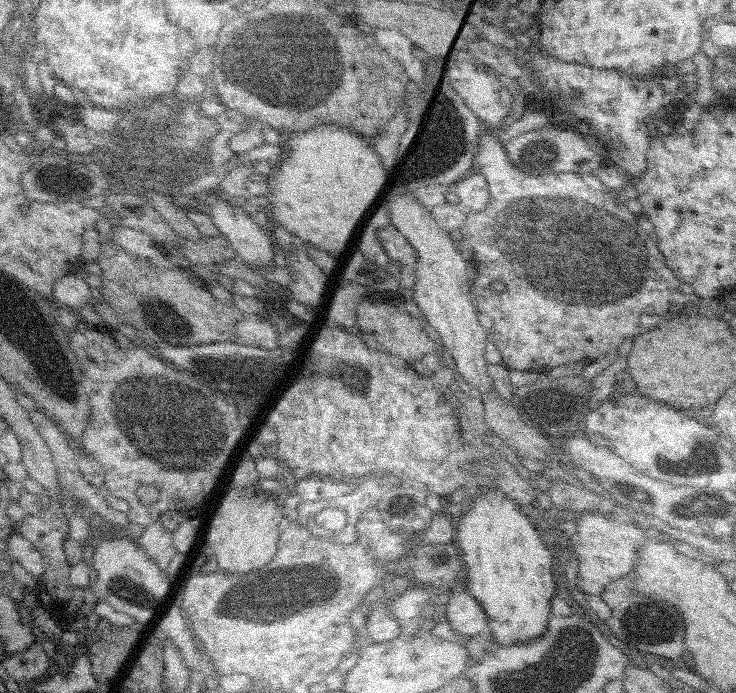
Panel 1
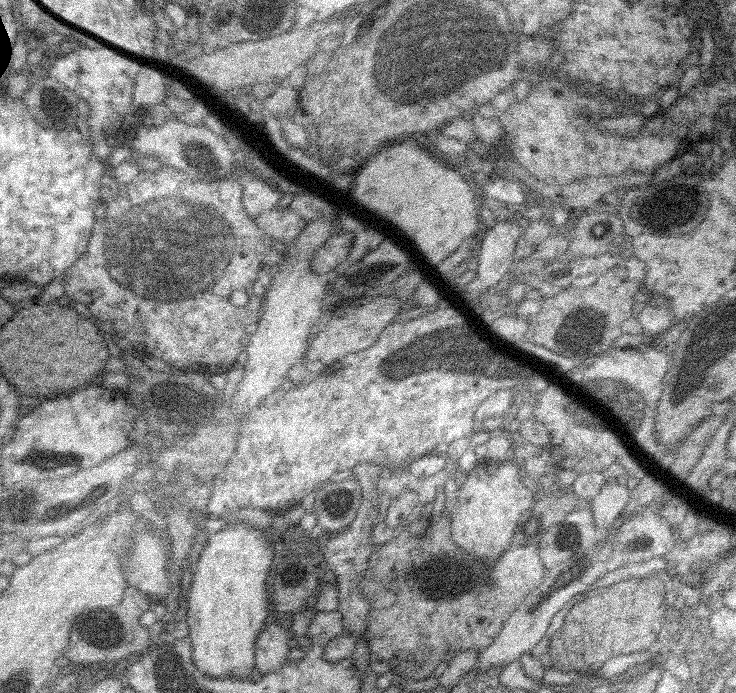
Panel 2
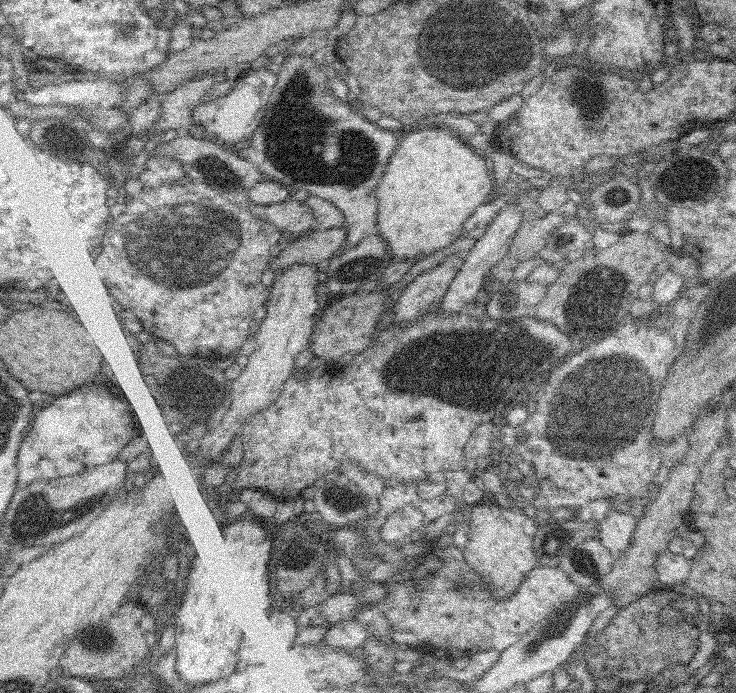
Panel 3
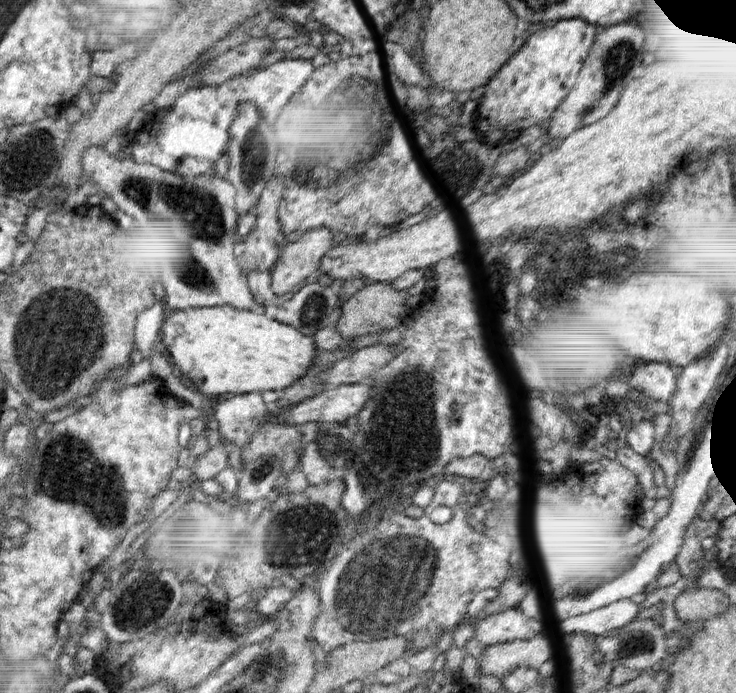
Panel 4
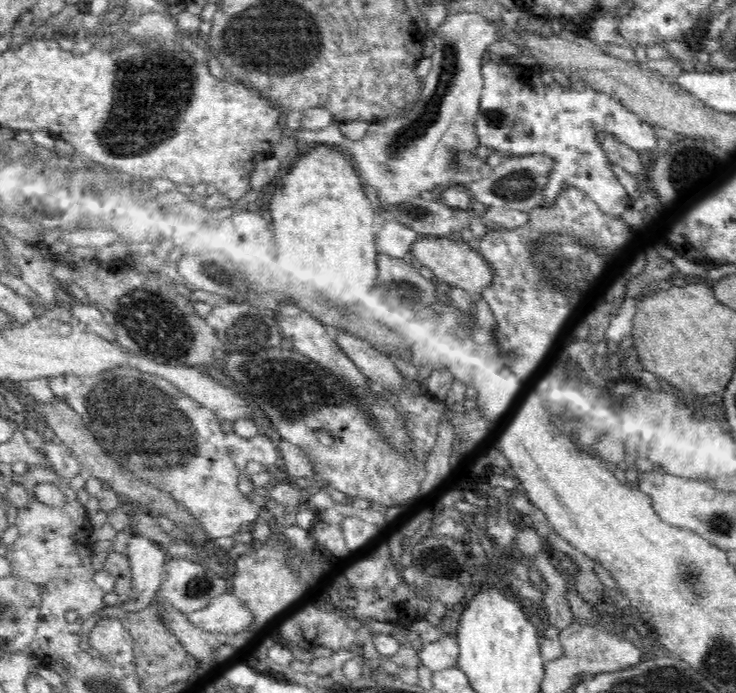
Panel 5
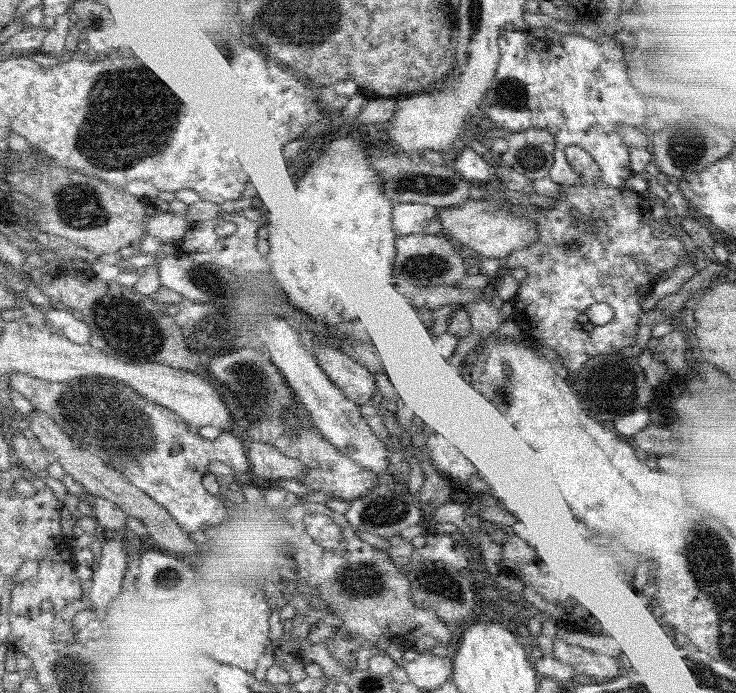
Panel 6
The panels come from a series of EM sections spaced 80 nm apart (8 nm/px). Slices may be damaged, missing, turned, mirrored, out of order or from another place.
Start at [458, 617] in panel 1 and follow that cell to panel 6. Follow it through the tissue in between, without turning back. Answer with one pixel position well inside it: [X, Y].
[428, 673]

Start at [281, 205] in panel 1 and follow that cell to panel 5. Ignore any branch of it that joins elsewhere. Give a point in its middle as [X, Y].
[323, 221]

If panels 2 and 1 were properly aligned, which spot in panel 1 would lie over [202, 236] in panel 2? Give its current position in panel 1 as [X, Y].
[532, 228]

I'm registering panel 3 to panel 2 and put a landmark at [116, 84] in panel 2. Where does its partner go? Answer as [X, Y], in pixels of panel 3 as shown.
[116, 112]

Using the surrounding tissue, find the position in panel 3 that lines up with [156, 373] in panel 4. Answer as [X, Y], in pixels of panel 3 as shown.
[479, 136]

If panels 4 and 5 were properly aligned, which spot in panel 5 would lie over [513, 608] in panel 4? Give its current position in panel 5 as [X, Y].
[168, 557]

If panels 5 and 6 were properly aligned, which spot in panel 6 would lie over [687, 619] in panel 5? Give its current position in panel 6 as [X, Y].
[704, 610]

